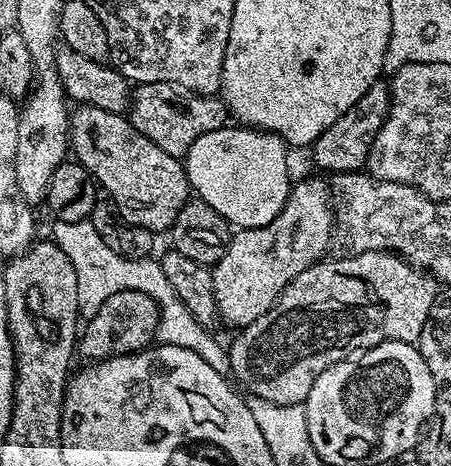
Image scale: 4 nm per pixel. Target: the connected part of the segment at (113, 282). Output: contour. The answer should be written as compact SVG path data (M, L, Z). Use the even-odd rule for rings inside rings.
M55 220L53 226L55 233L53 239L61 250L65 250L65 258L73 262L73 270L77 270L77 298L79 299L79 311L84 317L90 318L94 312L113 294L121 290L137 290L141 294L149 294L159 307L159 321L155 327L154 339L160 344L172 344L181 346L185 350L193 350L209 362L218 372L226 373L229 368L229 352L211 337L212 333L189 314L189 309L177 294L173 294L173 286L165 279L165 270L158 259L148 258L145 260L134 260L119 256L117 250L109 250L97 234L97 230L91 225L90 220L73 222L61 222Z

